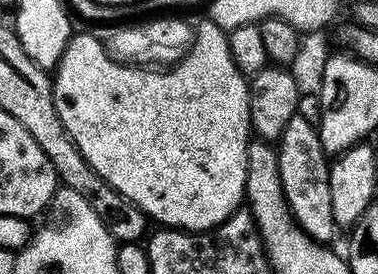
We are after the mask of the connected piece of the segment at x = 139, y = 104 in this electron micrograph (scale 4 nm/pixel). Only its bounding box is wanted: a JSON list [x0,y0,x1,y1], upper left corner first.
[52,18,252,232]

